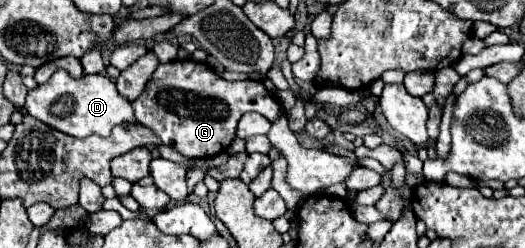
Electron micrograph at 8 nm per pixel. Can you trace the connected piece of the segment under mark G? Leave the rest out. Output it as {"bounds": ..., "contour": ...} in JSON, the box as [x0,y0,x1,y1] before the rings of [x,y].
{"bounds":[132,60,284,158],"contour":[[[174,60],[158,64],[146,90],[132,102],[134,116],[148,126],[166,146],[172,146],[186,158],[212,158],[224,152],[236,136],[236,124],[246,112],[258,112],[276,122],[284,110],[274,94],[260,80],[228,82],[220,78],[206,62]]]}

